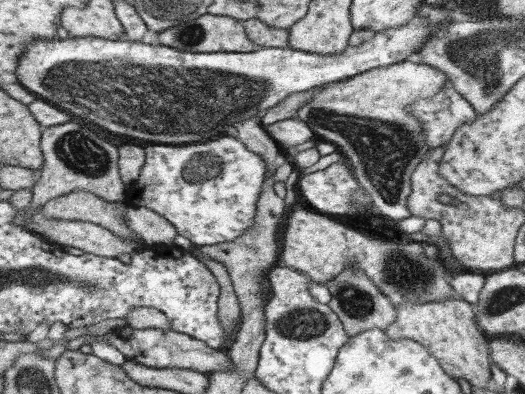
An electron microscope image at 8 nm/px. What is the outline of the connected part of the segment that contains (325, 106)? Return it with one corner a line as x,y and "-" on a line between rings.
401,61
323,85
312,98
303,102
296,117
305,122
313,134
333,143
344,154
356,182
368,195
374,212
398,222
411,215
405,205
410,195
410,177
415,166
429,150
420,123
405,111
405,106
412,105
418,98
432,98
447,81
441,70

